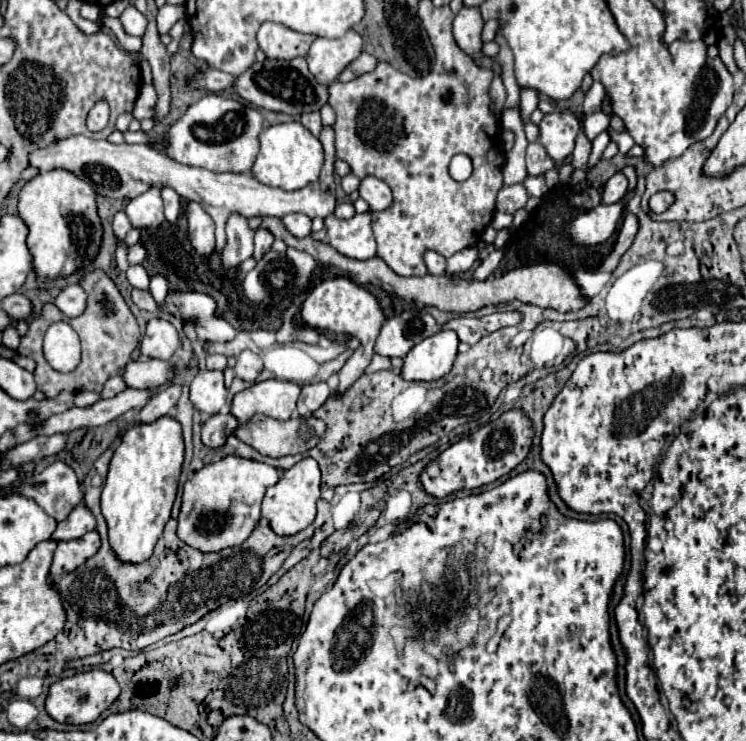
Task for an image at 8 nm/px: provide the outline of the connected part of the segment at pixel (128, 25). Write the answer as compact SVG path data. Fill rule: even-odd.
M132 4L122 12L120 22L122 22L124 30L132 36L142 36L146 30L146 16L142 12L138 12L136 6L132 6Z

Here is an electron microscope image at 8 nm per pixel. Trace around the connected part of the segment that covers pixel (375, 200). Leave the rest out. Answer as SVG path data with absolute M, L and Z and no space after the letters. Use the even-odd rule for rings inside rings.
M364 176L358 192L370 204L370 210L386 210L392 202L392 190L376 176Z

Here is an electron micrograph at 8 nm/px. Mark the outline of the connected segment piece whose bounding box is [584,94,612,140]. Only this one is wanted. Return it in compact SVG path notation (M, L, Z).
M606 94L606 98L602 100L602 106L600 106L600 110L596 110L596 112L592 112L590 116L586 116L586 120L584 120L584 132L586 132L586 136L590 138L590 140L594 140L600 132L604 132L610 124L610 116L612 116L612 100L608 98L608 94Z

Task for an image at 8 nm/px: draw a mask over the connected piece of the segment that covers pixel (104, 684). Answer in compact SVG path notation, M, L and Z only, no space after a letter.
M88 670L88 672L80 672L74 674L70 678L62 678L56 680L50 690L48 690L48 698L46 698L46 712L56 720L56 722L64 722L64 724L88 724L94 722L120 694L120 686L114 680L114 676L110 672L104 670Z

